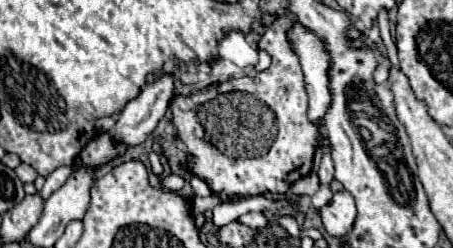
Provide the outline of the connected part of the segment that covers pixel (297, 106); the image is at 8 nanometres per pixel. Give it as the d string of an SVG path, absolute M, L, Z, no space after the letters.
M279 39L283 41L283 47L287 49L287 55L289 57L279 57L279 59L273 59L271 67L257 73L255 77L235 77L235 79L227 79L223 83L217 83L213 87L207 87L207 89L201 89L189 97L183 97L183 95L177 95L171 99L171 123L175 127L175 141L183 143L185 149L187 149L187 171L193 173L195 177L203 179L211 191L217 191L217 195L225 201L235 201L237 197L253 197L253 195L263 195L263 193L285 193L301 177L305 177L309 171L311 171L311 163L313 163L313 153L315 153L315 147L317 147L317 127L313 123L307 121L307 93L305 93L305 83L303 83L303 71L301 71L301 63L299 63L299 57L295 55L295 65L291 65L291 49L289 49L289 43L287 39Z

